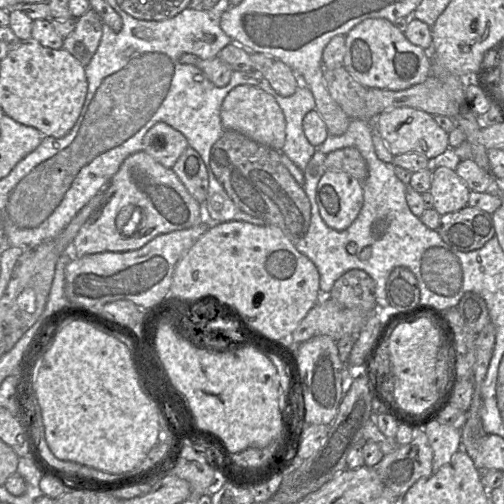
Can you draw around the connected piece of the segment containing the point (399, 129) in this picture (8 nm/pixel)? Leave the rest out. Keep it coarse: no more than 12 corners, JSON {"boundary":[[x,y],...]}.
{"boundary":[[397,107],[374,120],[391,153],[448,155],[434,115]]}

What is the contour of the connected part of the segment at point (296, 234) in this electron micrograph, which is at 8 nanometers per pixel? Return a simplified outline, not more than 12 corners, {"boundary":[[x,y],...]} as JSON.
{"boundary":[[232,130],[210,166],[234,204],[294,244],[311,205],[280,151]]}

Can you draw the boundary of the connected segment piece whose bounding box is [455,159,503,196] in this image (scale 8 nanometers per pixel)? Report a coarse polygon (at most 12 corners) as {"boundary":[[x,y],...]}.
{"boundary":[[472,159],[455,169],[470,191],[503,195],[503,184]]}

